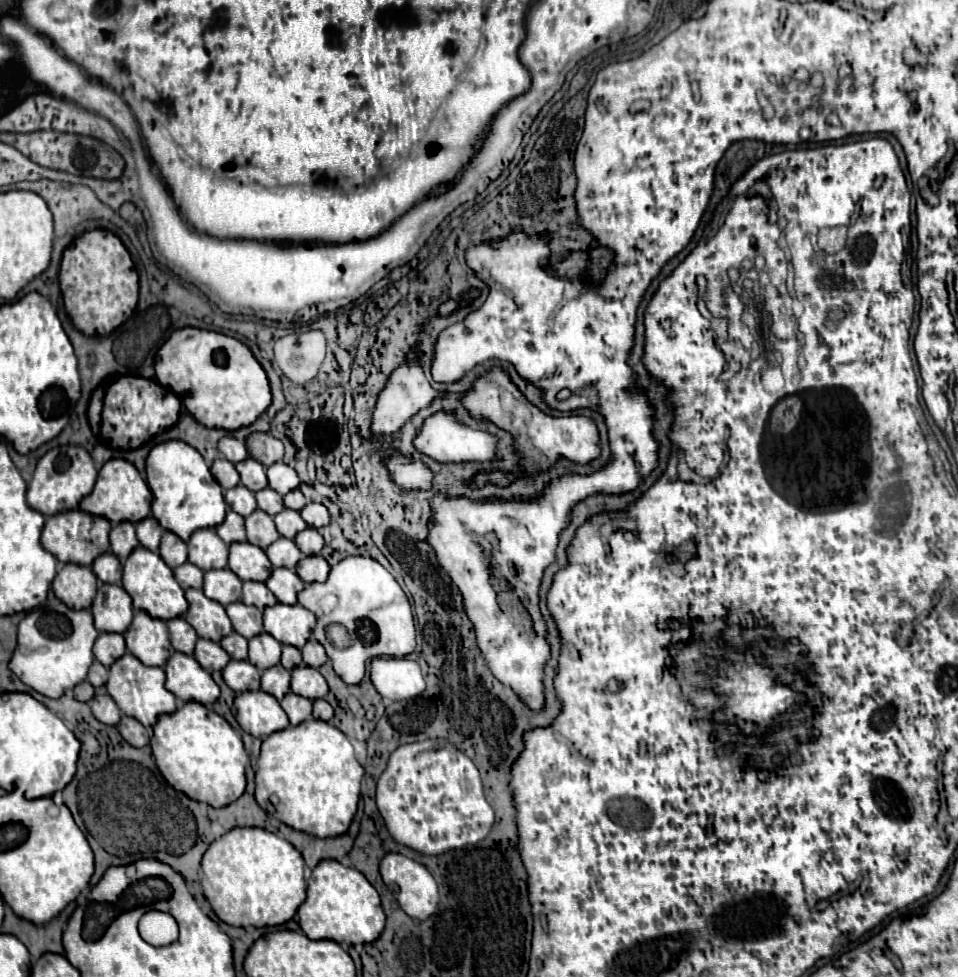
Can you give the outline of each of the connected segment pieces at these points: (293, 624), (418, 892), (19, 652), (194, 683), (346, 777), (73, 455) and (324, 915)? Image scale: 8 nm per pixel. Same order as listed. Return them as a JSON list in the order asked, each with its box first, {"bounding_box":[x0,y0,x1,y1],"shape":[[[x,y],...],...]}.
[{"bounding_box":[264,603,316,649],"shape":[[[276,603],[264,609],[264,631],[284,645],[294,645],[298,649],[304,647],[304,643],[312,635],[314,625],[316,617],[312,615],[312,611],[300,607],[300,603]]]},{"bounding_box":[380,853,438,921],"shape":[[[388,853],[380,861],[380,873],[406,915],[424,921],[436,911],[438,885],[422,863],[400,853]]]},{"bounding_box":[10,599,100,699],"shape":[[[54,599],[48,605],[30,611],[18,625],[18,647],[10,661],[10,669],[38,693],[58,699],[66,689],[72,689],[86,679],[94,661],[92,645],[100,633],[94,627],[92,611],[70,609]]]},{"bounding_box":[166,653,220,705],"shape":[[[174,653],[166,667],[166,687],[182,701],[198,701],[202,705],[212,705],[220,689],[214,683],[212,675],[200,667],[200,663],[192,655]]]},{"bounding_box":[256,719,364,837],"shape":[[[306,719],[262,741],[256,771],[258,805],[292,829],[316,837],[336,837],[348,831],[360,799],[364,769],[354,755],[350,739],[334,725]]]},{"bounding_box":[26,445,98,517],"shape":[[[80,445],[54,447],[38,461],[34,477],[26,491],[26,501],[32,509],[40,511],[46,517],[62,513],[62,511],[78,509],[80,499],[92,493],[96,477],[98,477],[98,471],[94,467],[90,453],[84,447],[80,447]]]},{"bounding_box":[298,859,386,943],"shape":[[[334,859],[320,861],[308,879],[308,897],[298,909],[298,923],[310,939],[330,939],[336,943],[370,943],[384,929],[386,915],[378,891],[354,867],[344,867]]]}]

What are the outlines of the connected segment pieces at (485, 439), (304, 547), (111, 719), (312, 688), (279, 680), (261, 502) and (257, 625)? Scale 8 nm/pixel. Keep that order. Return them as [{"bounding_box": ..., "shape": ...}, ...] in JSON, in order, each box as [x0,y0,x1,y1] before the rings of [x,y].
[{"bounding_box":[412,411,498,463],"shape":[[[436,411],[434,415],[426,417],[420,433],[416,435],[416,439],[412,441],[414,449],[422,455],[432,457],[434,461],[440,463],[484,463],[484,461],[498,461],[498,437],[486,431],[474,431],[468,425],[462,425],[454,413],[448,411]]]},{"bounding_box":[294,527,324,555],"shape":[[[314,527],[300,531],[300,535],[296,535],[294,541],[304,555],[320,555],[320,551],[324,547],[324,539],[322,539],[320,531],[314,529]]]},{"bounding_box":[90,691,120,725],"shape":[[[100,691],[98,695],[94,695],[90,699],[90,709],[92,709],[94,717],[106,725],[118,725],[120,723],[120,709],[116,707],[114,699],[104,691]]]},{"bounding_box":[292,665,328,699],"shape":[[[300,665],[292,671],[292,691],[306,699],[322,699],[328,693],[328,683],[314,667]]]},{"bounding_box":[262,665,290,701],"shape":[[[274,665],[262,671],[262,687],[264,693],[274,695],[278,701],[290,691],[290,671],[282,665]]]},{"bounding_box":[256,487,284,517],"shape":[[[270,487],[258,491],[258,493],[256,493],[256,501],[258,501],[258,507],[260,507],[262,511],[266,511],[268,515],[272,515],[272,517],[284,509],[282,495],[276,493],[276,491],[272,491]]]},{"bounding_box":[226,601,262,639],"shape":[[[236,601],[236,603],[230,603],[226,611],[234,631],[240,633],[242,637],[252,639],[262,633],[262,613],[256,607],[248,607],[242,601]]]}]

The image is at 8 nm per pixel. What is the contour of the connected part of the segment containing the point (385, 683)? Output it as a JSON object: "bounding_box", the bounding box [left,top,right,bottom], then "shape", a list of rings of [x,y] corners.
{"bounding_box":[370,657,424,701],"shape":[[[376,657],[370,665],[370,679],[376,691],[392,701],[410,699],[424,691],[420,665],[414,659]]]}

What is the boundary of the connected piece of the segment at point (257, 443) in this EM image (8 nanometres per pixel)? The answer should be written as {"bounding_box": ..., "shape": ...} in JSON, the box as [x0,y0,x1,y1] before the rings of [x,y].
{"bounding_box":[246,433,284,467],"shape":[[[252,433],[246,439],[246,447],[252,459],[256,459],[258,463],[262,463],[264,467],[282,461],[284,457],[284,445],[280,439],[272,437],[270,433]]]}

